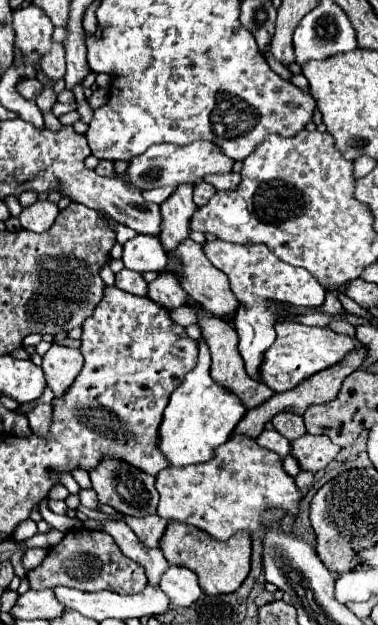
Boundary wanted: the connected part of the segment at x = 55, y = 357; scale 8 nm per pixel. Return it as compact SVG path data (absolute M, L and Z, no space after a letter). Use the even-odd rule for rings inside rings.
M53 344L43 356L43 372L47 386L55 396L61 396L83 368L83 356L75 348L59 348Z

